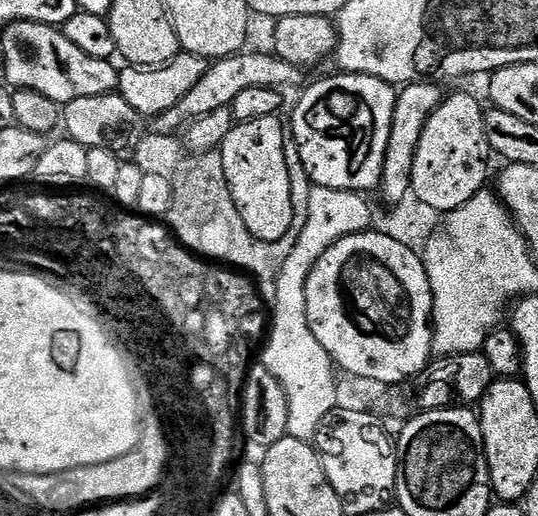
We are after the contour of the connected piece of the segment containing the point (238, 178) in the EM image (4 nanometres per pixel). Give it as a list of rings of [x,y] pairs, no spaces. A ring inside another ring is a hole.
[[[271,115],[262,117],[258,121],[236,123],[231,133],[224,139],[224,144],[218,149],[222,157],[222,165],[226,169],[228,188],[246,229],[250,229],[255,239],[261,239],[267,243],[282,241],[282,237],[286,237],[286,233],[293,230],[298,219],[298,211],[296,215],[296,207],[292,204],[292,175],[288,172],[288,155],[284,152],[286,127],[285,124],[283,127],[278,120],[276,115]]]

